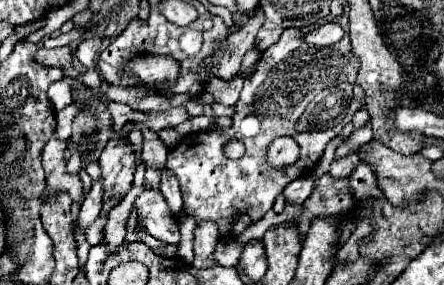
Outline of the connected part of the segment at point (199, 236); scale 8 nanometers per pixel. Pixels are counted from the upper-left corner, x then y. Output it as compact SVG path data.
M212 222L198 226L194 230L194 260L192 266L196 269L206 269L214 266L214 250L218 244L218 228Z

